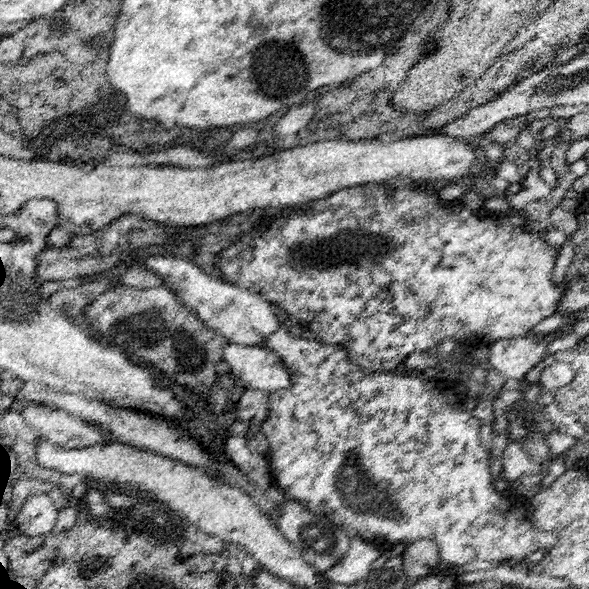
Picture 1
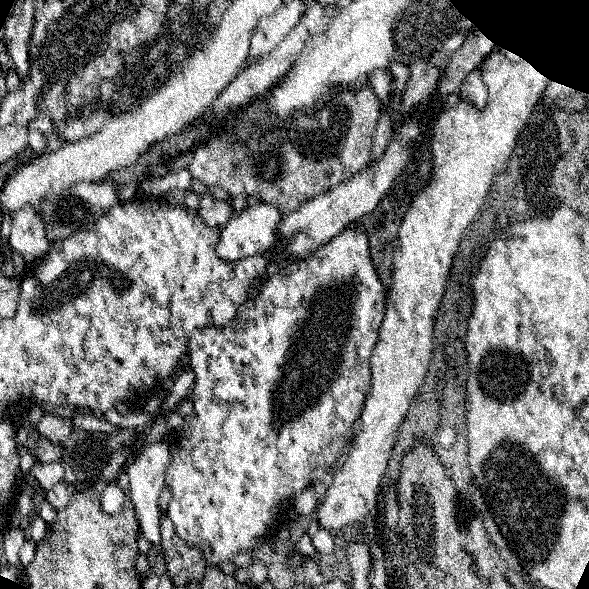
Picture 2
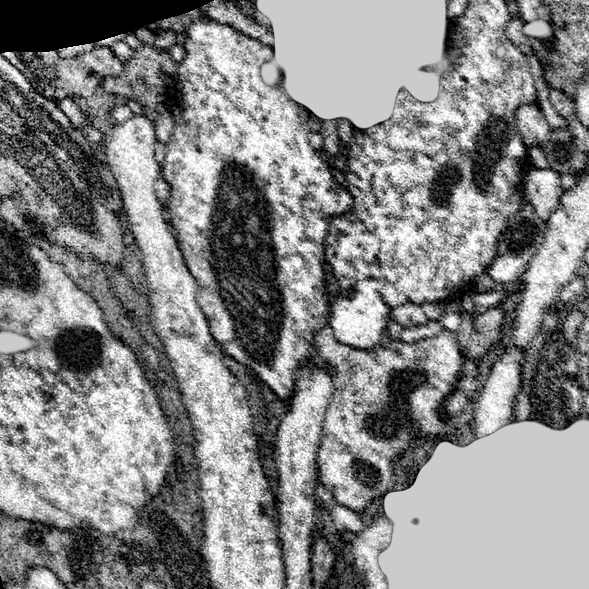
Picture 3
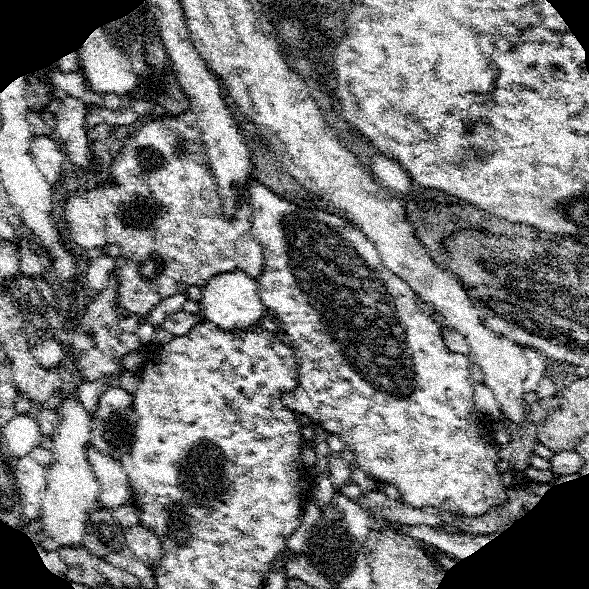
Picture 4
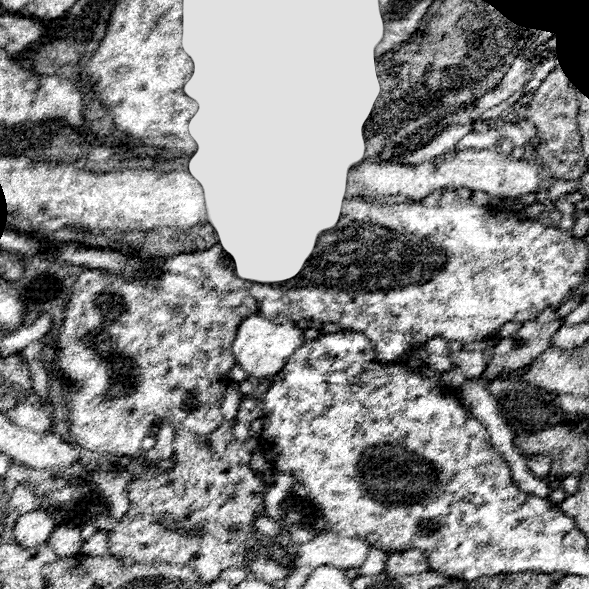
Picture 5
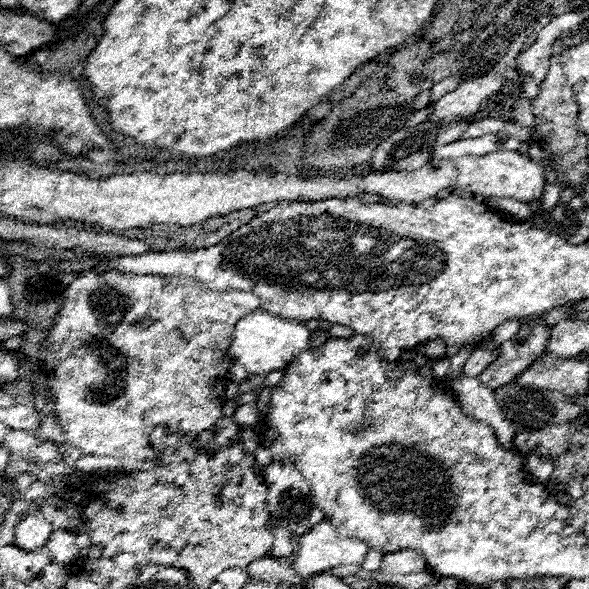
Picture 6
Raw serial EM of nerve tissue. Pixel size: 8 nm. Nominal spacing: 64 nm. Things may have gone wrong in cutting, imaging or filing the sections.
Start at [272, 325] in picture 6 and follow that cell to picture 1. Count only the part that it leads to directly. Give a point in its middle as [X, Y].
[257, 368]

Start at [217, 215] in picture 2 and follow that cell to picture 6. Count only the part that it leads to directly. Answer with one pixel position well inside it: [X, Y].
[246, 415]

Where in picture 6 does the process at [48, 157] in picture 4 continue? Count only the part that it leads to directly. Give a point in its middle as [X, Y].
[22, 417]

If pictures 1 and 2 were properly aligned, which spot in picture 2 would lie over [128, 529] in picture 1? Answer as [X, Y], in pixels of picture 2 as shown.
[151, 45]

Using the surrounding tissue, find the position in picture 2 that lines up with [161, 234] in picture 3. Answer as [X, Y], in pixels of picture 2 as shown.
[367, 422]

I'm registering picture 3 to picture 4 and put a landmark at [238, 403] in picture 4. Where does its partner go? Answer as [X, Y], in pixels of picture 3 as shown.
[390, 218]

